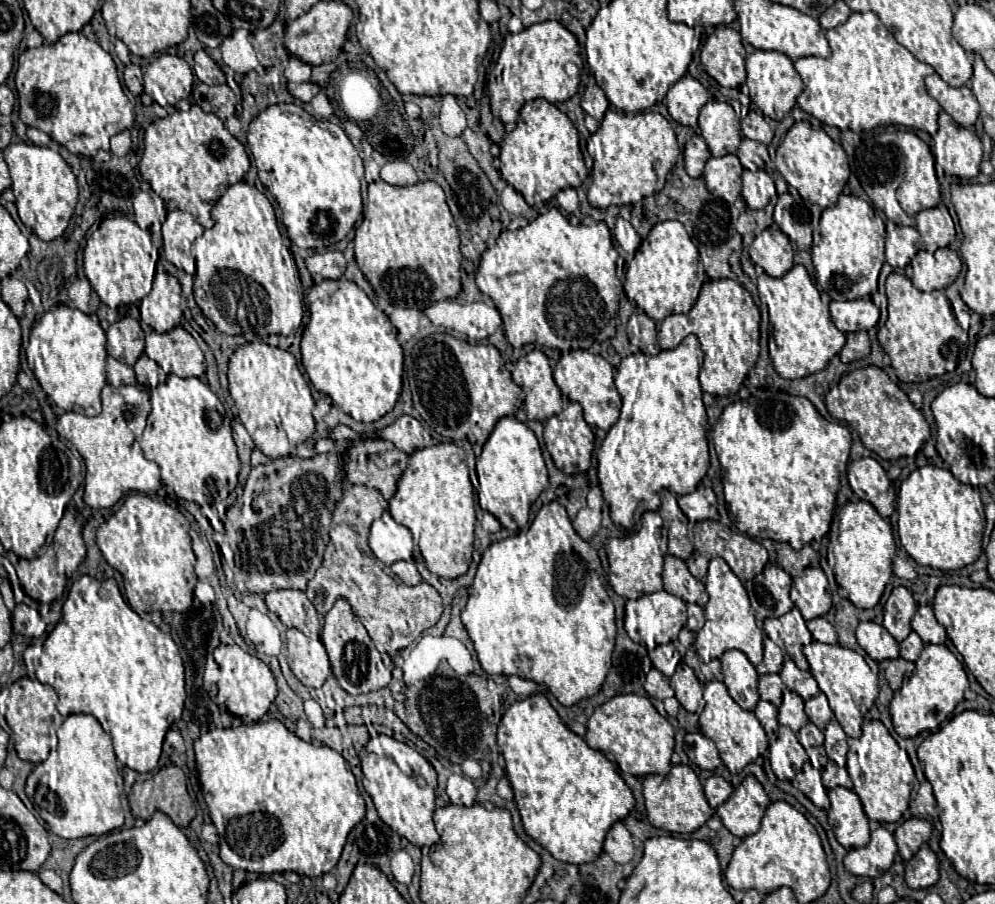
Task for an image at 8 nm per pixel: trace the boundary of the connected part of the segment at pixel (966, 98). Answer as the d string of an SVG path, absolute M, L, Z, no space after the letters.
M937 74L925 78L927 92L941 104L941 108L963 128L971 128L979 114L977 98L973 96L971 88L961 86L953 88L947 82L943 82Z

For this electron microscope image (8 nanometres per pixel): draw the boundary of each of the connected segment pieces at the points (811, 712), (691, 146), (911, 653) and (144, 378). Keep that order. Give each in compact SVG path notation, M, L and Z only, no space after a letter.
M819 694L811 700L805 702L805 714L809 716L809 720L819 726L819 730L825 730L825 726L829 724L829 720L833 718L833 712L829 708L829 702L827 702L827 696L825 694Z
M695 134L695 136L691 136L687 140L683 156L685 156L685 170L687 170L687 174L693 176L693 178L699 178L703 174L705 162L711 158L711 152L709 152L705 140Z
M911 632L911 634L901 642L901 656L903 656L905 660L915 662L915 660L919 658L919 654L921 654L921 648L923 648L921 638L917 636L917 632Z
M145 354L137 360L135 364L135 374L137 374L137 382L145 388L155 388L158 384L164 382L167 375L160 366L157 366L151 358L147 358Z

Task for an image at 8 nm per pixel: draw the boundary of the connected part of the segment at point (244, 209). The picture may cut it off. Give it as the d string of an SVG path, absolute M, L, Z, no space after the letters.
M237 182L225 190L225 194L217 200L211 210L215 218L215 226L205 230L193 246L191 254L197 260L197 276L195 276L195 300L203 314L225 334L247 334L255 332L257 336L263 334L281 334L287 336L301 326L303 320L303 288L299 270L291 250L283 244L277 216L263 192L247 182Z

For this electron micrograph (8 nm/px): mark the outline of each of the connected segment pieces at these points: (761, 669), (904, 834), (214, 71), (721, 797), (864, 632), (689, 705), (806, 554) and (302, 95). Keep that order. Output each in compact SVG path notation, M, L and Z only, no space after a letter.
M765 638L763 650L765 650L765 660L755 667L757 673L759 675L779 673L779 670L781 670L781 662L783 662L783 652L781 652L781 648L779 648L773 640Z
M909 818L895 830L895 842L899 848L899 856L903 860L911 860L913 854L929 840L931 824L927 820Z
M197 50L193 70L195 70L197 78L199 78L201 82L209 84L209 86L213 86L213 84L226 83L225 74L223 74L223 72L221 72L221 68L219 68L219 66L217 66L209 56L207 56L207 52L205 52L205 50Z
M721 776L707 778L703 788L705 788L705 796L707 796L707 802L709 802L711 808L721 806L731 796L731 792L733 792L733 786L727 780L723 780Z
M861 622L857 626L857 642L877 662L899 658L897 640L883 626L875 622Z
M681 662L675 670L675 674L671 676L671 688L675 690L675 698L679 700L679 704L687 710L687 712L695 712L701 698L703 698L703 686L697 680L697 676L693 674L693 670Z
M779 544L777 546L777 558L779 558L781 568L785 572L789 572L791 576L797 576L807 566L817 564L817 552L811 546L805 546L803 550L793 550L789 544Z
M301 82L301 84L289 84L287 86L289 88L289 92L295 96L295 98L299 98L299 100L303 100L303 102L311 102L311 98L321 90L315 82Z

